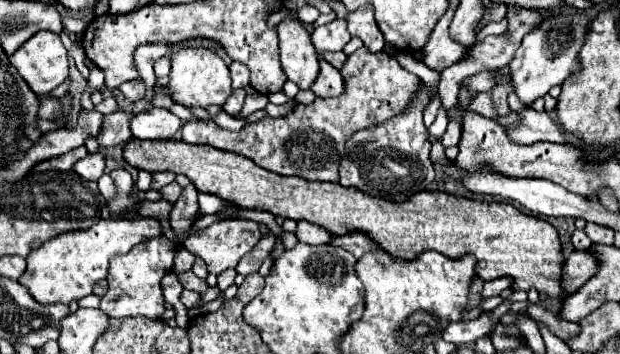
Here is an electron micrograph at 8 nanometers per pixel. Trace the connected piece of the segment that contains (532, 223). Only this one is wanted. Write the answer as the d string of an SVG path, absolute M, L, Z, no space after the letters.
M130 138L122 150L122 156L130 166L150 174L160 170L184 174L198 192L216 194L240 208L266 210L274 216L292 220L310 220L336 236L364 232L388 254L402 260L414 260L426 250L436 250L448 258L474 254L482 280L510 276L514 280L512 290L536 288L550 298L562 298L562 250L556 228L546 220L526 216L504 202L488 204L456 198L446 192L424 190L398 204L362 194L358 188L278 176L234 152L216 150L206 144L186 144L182 140L142 142Z

